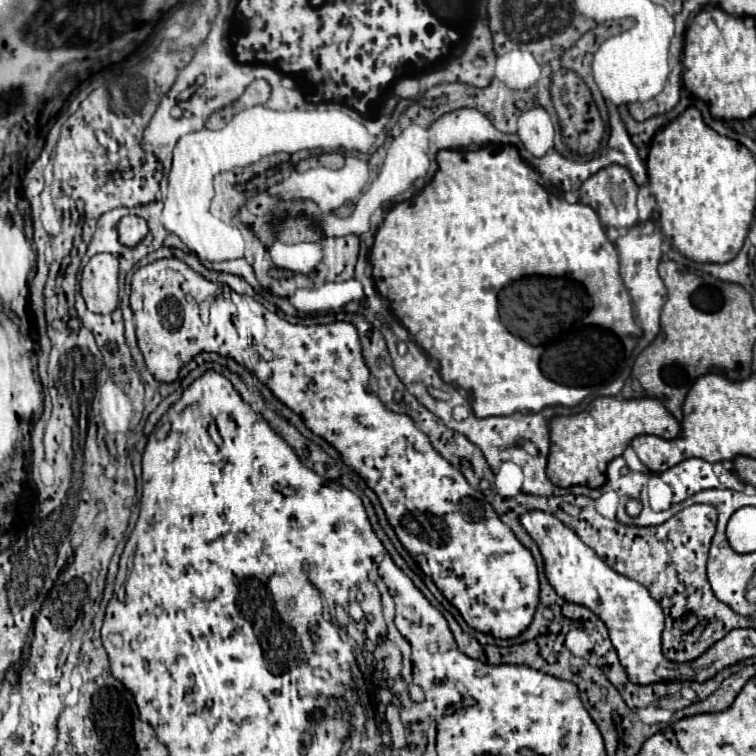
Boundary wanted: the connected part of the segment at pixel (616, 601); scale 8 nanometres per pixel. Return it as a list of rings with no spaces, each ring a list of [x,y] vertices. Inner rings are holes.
[[[531,510],[521,518],[523,528],[535,540],[545,562],[545,576],[553,590],[575,604],[587,606],[607,626],[609,638],[617,650],[619,662],[625,668],[633,684],[655,684],[661,678],[655,674],[659,666],[671,668],[673,664],[663,656],[662,632],[665,628],[665,614],[661,606],[651,598],[645,586],[607,566],[595,550],[585,546],[579,536],[567,528],[561,520],[551,514]]]

